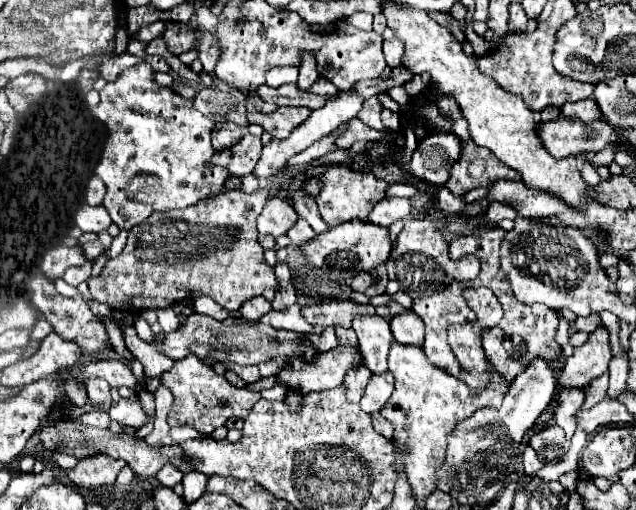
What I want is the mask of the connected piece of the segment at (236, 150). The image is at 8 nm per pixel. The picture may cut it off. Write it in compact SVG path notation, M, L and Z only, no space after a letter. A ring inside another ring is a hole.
M247 134L239 144L231 146L231 162L225 168L229 172L229 178L251 174L261 156L262 148L261 138L251 134Z

